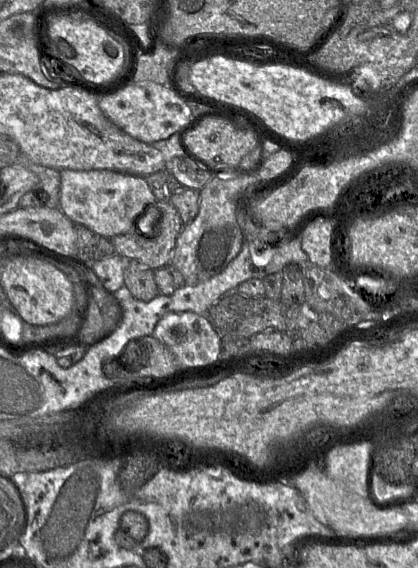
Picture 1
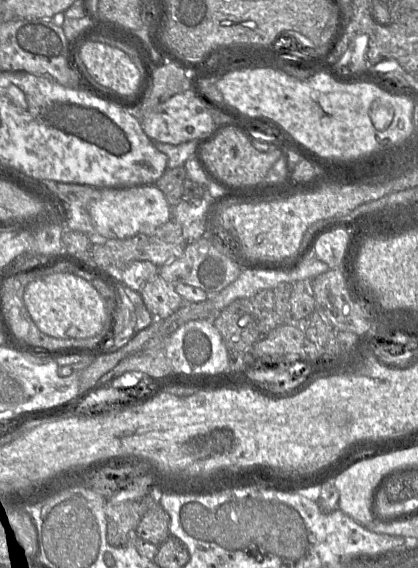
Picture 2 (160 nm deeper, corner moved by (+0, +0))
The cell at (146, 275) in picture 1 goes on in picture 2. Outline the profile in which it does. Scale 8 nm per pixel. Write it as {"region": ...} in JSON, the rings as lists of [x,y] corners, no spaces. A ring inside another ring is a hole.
{"region":[[[159,274],[149,280],[139,293],[155,319],[166,319],[183,304],[183,298],[174,290],[174,285],[166,282]]]}

